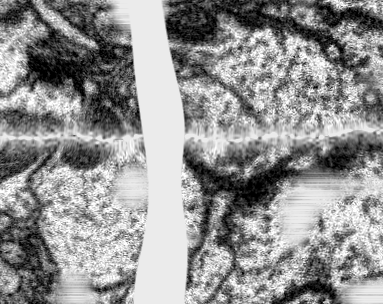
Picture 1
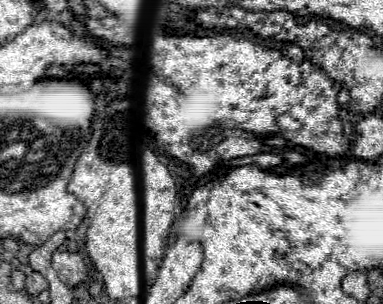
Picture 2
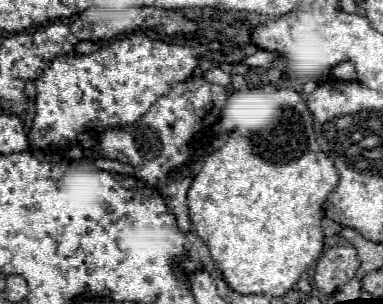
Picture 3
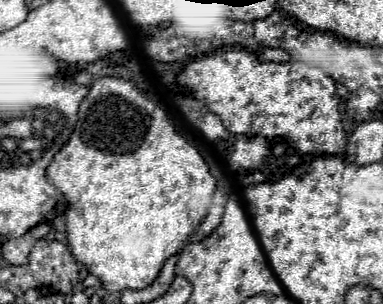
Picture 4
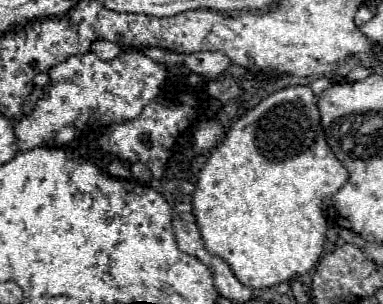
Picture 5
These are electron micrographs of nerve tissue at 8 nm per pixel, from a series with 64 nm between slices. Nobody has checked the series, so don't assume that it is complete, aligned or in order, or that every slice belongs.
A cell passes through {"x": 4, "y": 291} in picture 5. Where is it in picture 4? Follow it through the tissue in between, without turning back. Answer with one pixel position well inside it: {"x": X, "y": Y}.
{"x": 356, "y": 298}

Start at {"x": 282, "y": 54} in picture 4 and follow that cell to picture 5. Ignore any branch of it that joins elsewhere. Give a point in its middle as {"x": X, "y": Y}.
{"x": 103, "y": 49}

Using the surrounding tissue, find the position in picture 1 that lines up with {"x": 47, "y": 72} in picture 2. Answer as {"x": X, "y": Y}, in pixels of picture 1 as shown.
{"x": 37, "y": 62}

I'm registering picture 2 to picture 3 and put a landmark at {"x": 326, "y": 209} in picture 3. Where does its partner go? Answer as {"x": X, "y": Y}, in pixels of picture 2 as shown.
{"x": 79, "y": 215}

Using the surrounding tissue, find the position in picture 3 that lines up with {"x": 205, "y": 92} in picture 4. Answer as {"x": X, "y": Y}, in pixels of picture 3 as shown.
{"x": 161, "y": 81}

